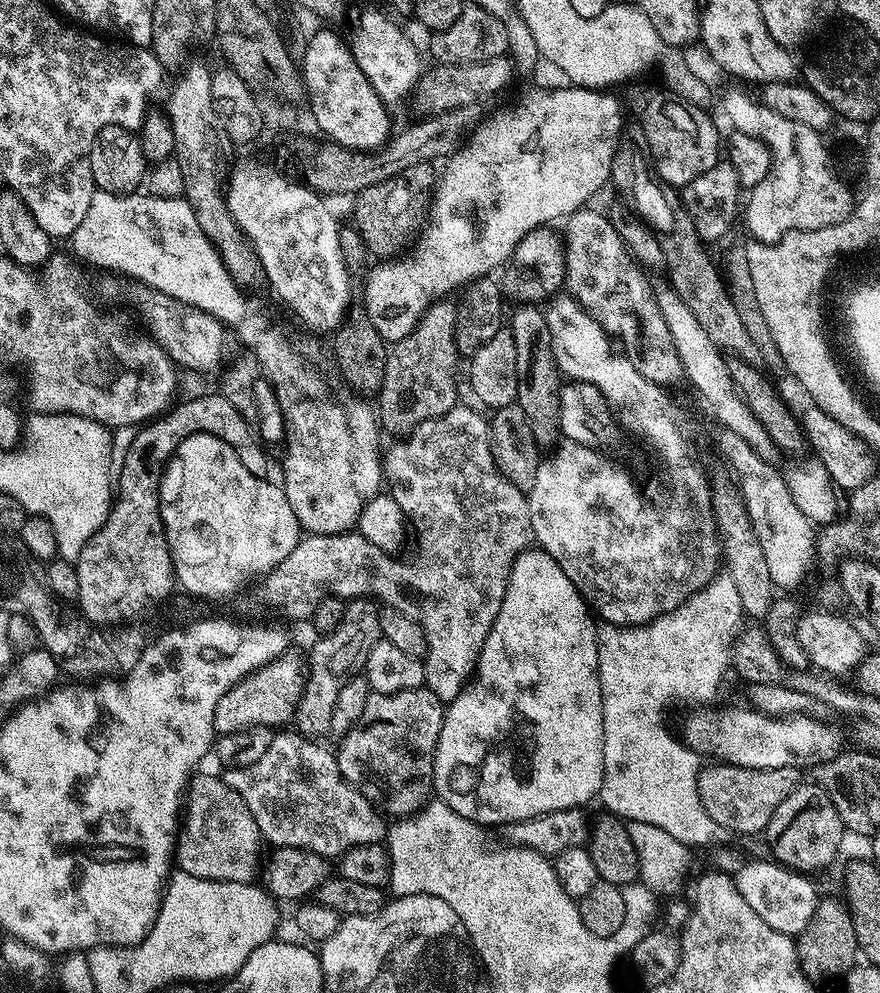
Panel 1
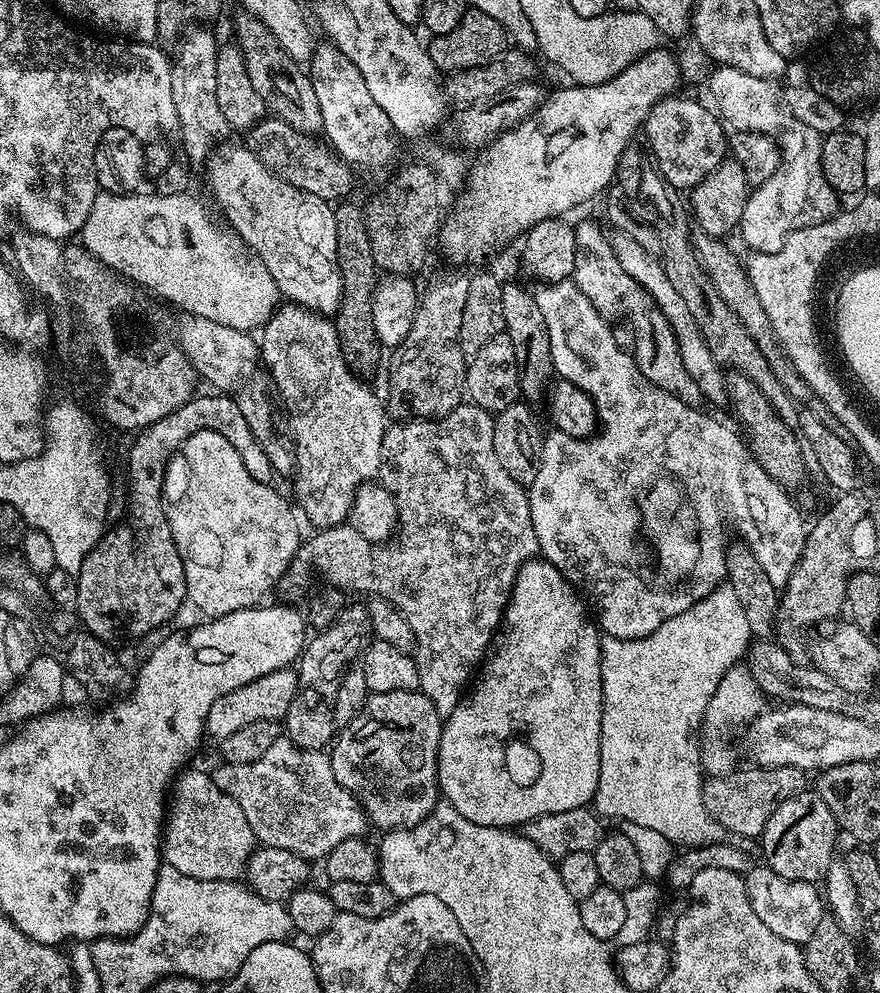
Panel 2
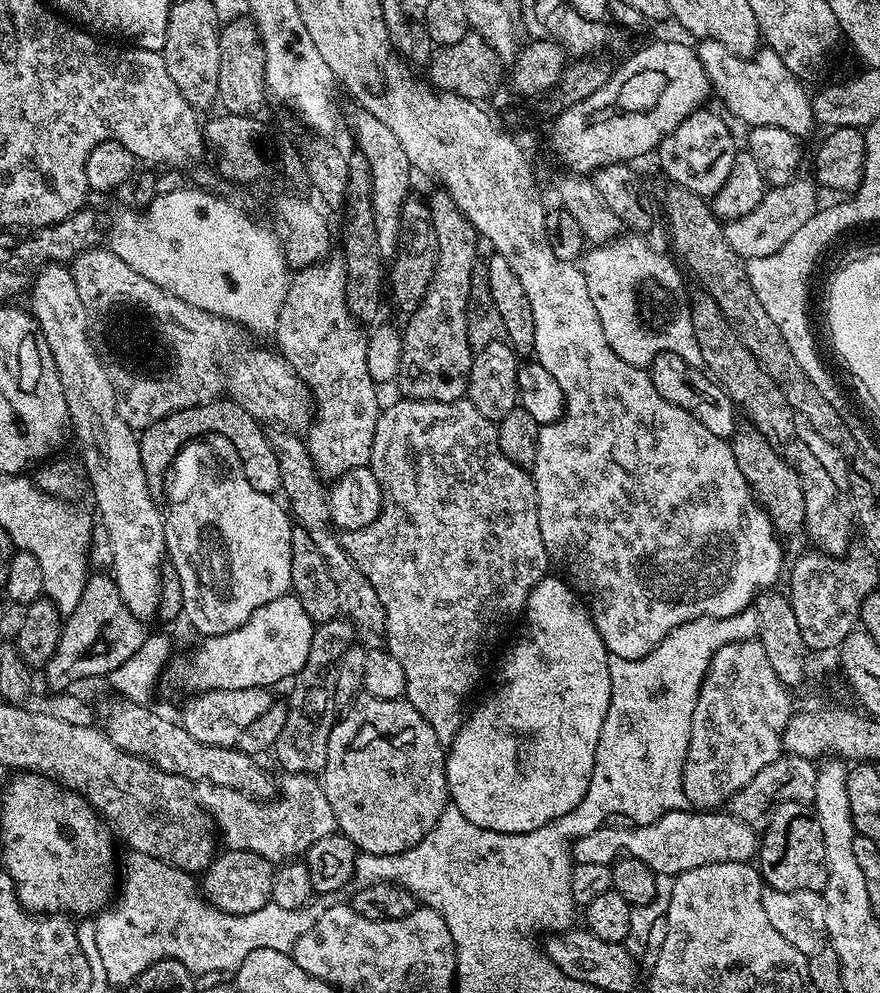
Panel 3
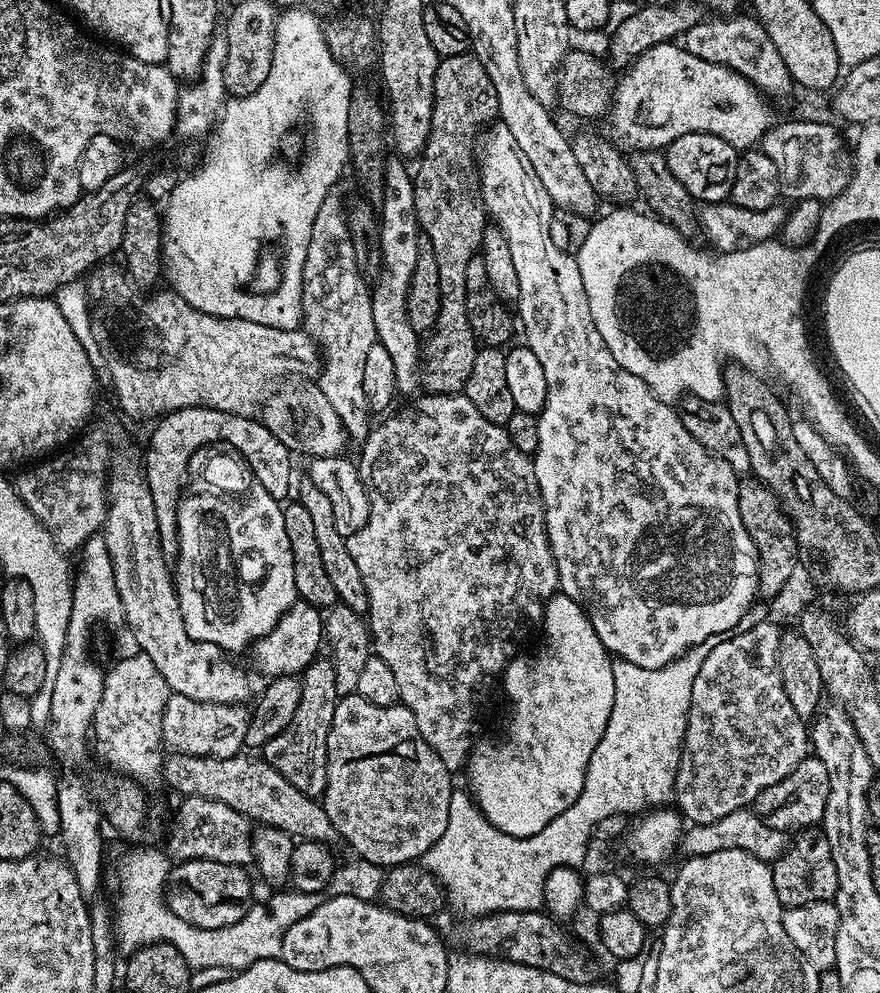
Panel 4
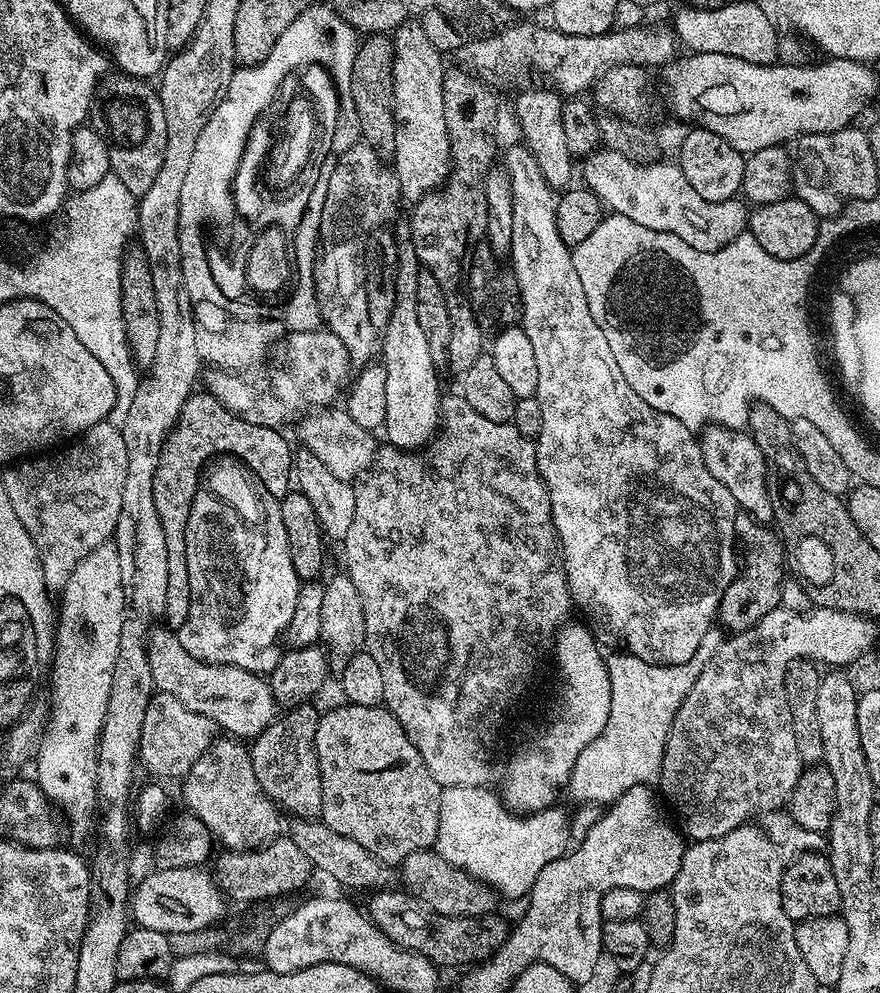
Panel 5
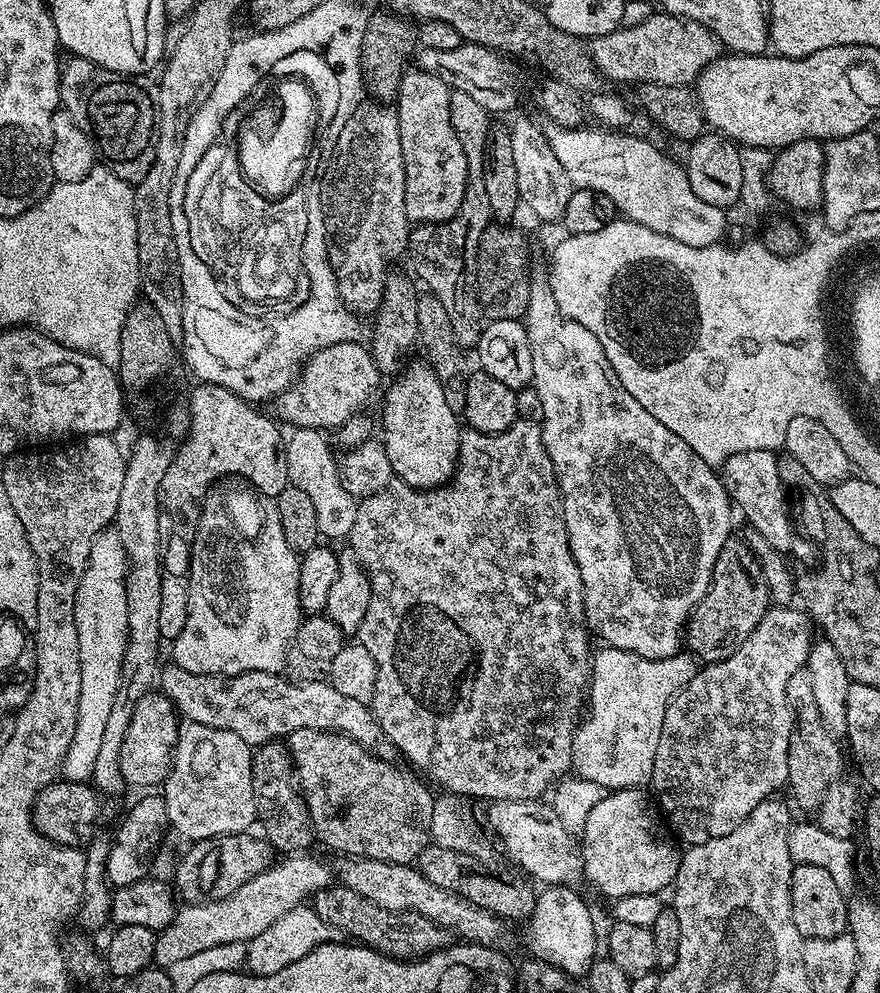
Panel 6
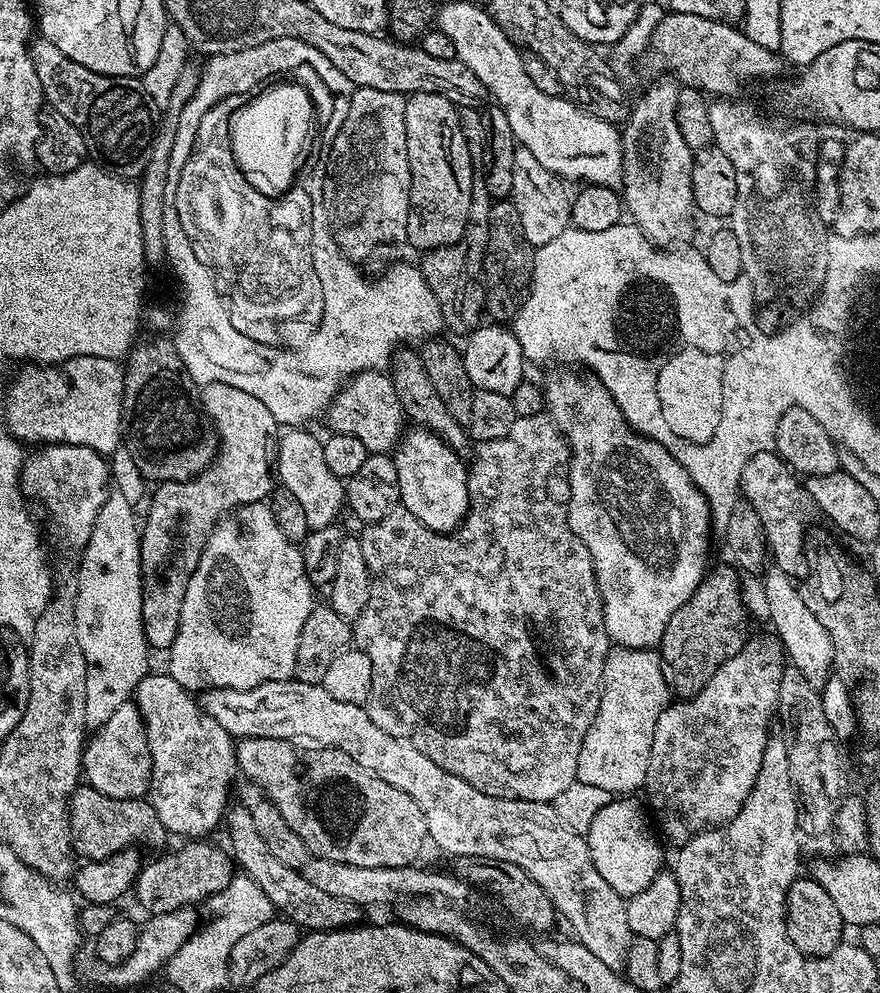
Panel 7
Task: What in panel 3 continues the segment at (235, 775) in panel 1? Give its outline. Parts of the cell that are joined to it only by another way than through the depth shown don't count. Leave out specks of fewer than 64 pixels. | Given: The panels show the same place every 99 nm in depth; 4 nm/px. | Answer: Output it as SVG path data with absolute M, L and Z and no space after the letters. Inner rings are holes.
M303 772L285 773L282 778L277 796L267 800L254 799L232 787L204 781L195 783L196 798L217 826L227 849L251 851L267 860L282 862L305 855L314 842L335 835L336 819L323 783L315 775Z

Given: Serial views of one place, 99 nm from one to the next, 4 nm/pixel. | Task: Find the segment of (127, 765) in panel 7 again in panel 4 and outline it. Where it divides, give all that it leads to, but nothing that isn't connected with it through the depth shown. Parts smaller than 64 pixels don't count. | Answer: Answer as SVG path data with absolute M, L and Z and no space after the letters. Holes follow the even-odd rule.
M172 694L162 713L163 743L172 747L173 753L182 756L216 756L230 758L241 755L245 747L249 709L244 704L219 704L198 702L185 696Z

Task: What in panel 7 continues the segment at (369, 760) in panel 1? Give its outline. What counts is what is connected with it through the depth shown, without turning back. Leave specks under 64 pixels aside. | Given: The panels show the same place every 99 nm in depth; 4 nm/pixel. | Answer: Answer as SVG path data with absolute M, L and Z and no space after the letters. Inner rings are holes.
M243 738L236 744L236 767L241 777L253 780L268 795L265 797L306 842L313 857L353 866L406 867L419 861L420 851L429 843L426 818L418 802L410 794L390 786L390 782L382 782L382 778L358 766L350 754L337 748L297 746L291 740L278 738Z

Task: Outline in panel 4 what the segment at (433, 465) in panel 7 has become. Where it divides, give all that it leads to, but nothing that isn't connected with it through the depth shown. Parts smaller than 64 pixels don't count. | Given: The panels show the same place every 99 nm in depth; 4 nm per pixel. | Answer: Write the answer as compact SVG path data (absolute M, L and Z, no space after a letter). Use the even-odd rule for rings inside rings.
M400 158L389 159L386 166L384 198L378 208L378 227L382 242L384 267L378 277L380 285L371 289L374 310L374 330L379 344L386 346L394 361L396 390L401 397L415 397L421 391L422 336L410 326L410 314L406 302L410 294L410 280L414 278L414 266L418 266L418 254L422 243L420 223L414 210L414 176Z

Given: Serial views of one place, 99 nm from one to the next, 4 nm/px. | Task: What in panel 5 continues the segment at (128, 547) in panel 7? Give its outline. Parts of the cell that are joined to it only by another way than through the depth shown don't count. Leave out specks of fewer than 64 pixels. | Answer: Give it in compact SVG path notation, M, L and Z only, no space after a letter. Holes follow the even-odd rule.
M115 543L94 546L78 562L66 582L62 599L64 602L58 606L60 626L54 631L56 666L52 670L52 713L34 757L34 779L62 813L67 835L69 832L74 839L84 840L91 828L93 831L98 816L96 747L100 745L106 702L110 702L118 638L122 634L124 595Z

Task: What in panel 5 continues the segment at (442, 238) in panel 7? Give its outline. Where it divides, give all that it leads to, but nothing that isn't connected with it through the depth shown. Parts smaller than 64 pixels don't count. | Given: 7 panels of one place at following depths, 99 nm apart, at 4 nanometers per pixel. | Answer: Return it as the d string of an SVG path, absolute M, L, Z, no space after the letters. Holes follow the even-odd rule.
M419 22L398 26L391 33L394 50L394 122L396 137L390 160L394 165L400 195L415 202L436 191L452 170L450 138L446 130L446 114L442 110L442 82L446 71L445 57L422 34Z

